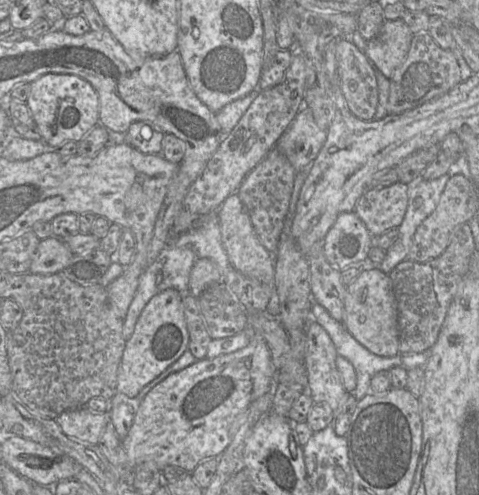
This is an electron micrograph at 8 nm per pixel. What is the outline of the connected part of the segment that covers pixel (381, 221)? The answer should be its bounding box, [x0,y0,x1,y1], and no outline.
[353,181,408,238]

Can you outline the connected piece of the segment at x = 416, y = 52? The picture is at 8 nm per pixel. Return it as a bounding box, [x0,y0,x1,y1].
[389,32,461,114]

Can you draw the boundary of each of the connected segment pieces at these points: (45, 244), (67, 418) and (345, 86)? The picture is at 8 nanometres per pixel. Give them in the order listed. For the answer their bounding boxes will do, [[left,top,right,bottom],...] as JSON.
[[29,236,73,275],[56,407,110,444],[336,39,378,120]]

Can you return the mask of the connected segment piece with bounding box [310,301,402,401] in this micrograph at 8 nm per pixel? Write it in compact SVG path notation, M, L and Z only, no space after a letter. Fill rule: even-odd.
M312 301L311 318L329 334L337 354L347 359L356 372L356 388L353 396L359 401L370 392L372 378L380 371L402 366L401 355L383 357L373 354L361 345L342 322L331 317L328 311Z

